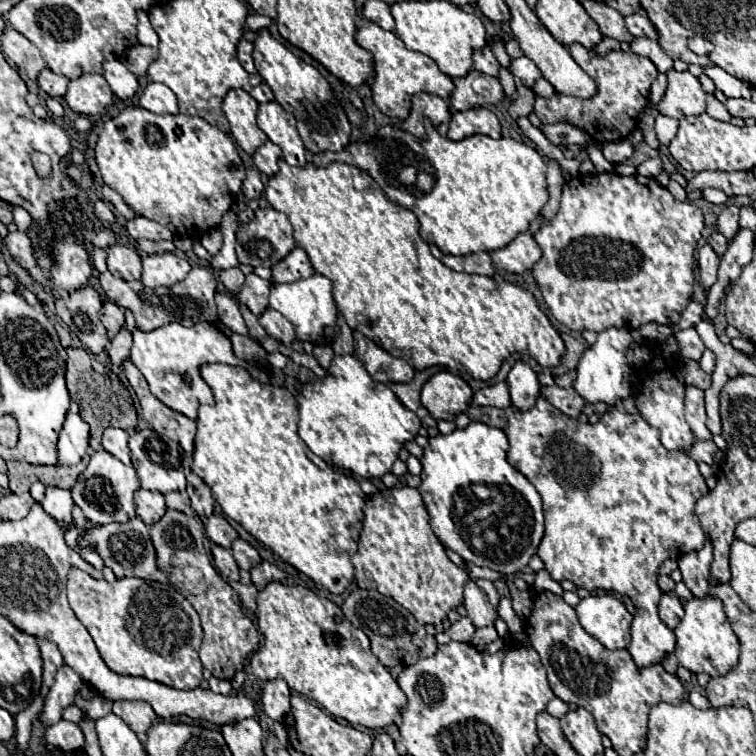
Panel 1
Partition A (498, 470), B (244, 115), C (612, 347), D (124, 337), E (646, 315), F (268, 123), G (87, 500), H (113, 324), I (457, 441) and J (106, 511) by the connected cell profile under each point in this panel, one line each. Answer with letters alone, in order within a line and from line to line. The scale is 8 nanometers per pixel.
A I
B
C
D
E
F
G J
H

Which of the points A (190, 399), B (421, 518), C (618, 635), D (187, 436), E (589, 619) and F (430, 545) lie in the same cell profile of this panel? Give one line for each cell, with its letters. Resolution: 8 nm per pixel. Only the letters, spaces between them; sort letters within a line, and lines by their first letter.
A
B F
C E
D

